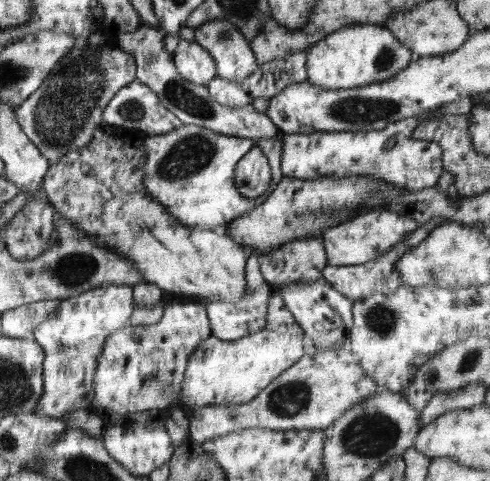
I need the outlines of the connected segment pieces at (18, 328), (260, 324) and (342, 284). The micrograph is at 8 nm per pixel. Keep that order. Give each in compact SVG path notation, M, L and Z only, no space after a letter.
M61 300L40 301L8 310L1 315L3 320L2 334L12 339L30 339L33 332L48 315L58 309Z
M256 254L246 259L246 294L238 305L206 303L206 315L210 321L211 336L224 341L236 341L260 332L266 327L267 303L273 294L273 287L264 280Z
M438 217L437 220L430 219L428 223L418 227L414 232L407 232L407 237L402 242L399 242L388 252L382 253L378 258L370 262L350 266L332 266L327 264L322 271L323 278L345 298L353 301L366 298L366 296L372 296L372 294L378 294L379 292L390 295L402 285L402 278L400 278L400 273L396 268L398 260L400 260L402 255L408 252L410 248L418 246L418 244L441 223L443 223L443 220L440 217Z

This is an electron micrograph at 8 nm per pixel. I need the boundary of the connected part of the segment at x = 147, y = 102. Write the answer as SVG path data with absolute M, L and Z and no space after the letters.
M138 80L116 92L107 107L102 110L101 119L106 126L140 130L145 137L163 135L183 125L183 122L159 101L156 93L151 92L151 88Z

